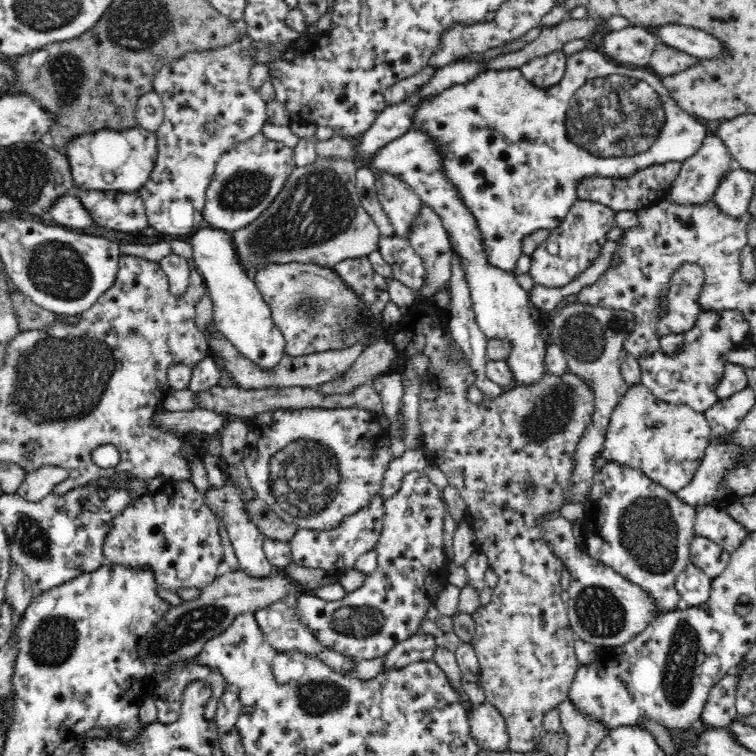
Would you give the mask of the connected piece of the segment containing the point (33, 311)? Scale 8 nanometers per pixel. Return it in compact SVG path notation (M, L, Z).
M18 290L16 292L12 291L11 299L13 300L15 311L19 316L19 327L24 331L49 329L56 323L75 325L81 317L81 315L59 315L44 310Z

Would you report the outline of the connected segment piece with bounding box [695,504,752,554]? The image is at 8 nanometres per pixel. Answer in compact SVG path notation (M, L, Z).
M714 504L697 507L696 512L696 534L713 540L728 554L732 554L752 533Z

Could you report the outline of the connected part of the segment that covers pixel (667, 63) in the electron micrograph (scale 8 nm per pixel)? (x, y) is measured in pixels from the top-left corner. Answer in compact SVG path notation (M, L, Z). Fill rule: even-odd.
M658 42L653 49L649 66L656 75L665 77L695 67L698 63L701 63L701 59Z

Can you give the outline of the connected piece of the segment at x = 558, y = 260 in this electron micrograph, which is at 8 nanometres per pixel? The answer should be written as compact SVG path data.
M577 199L564 220L530 255L528 275L532 277L534 284L557 289L570 284L577 276L580 276L594 262L602 246L606 244L606 234L614 226L614 214L612 209L603 204Z

